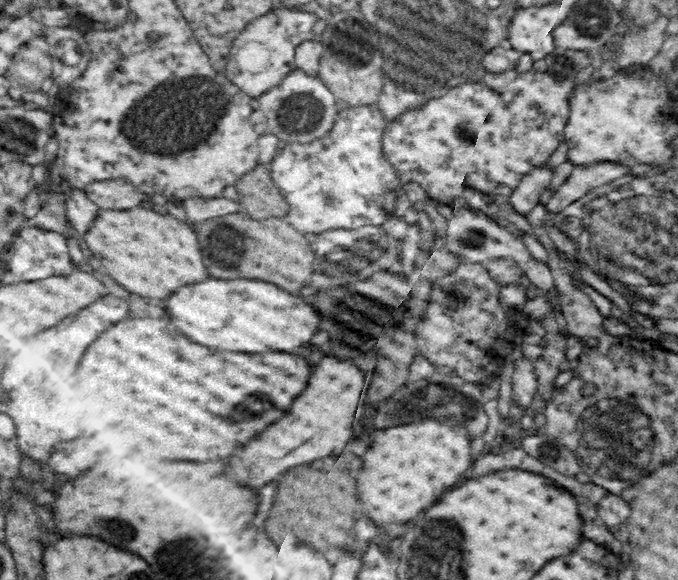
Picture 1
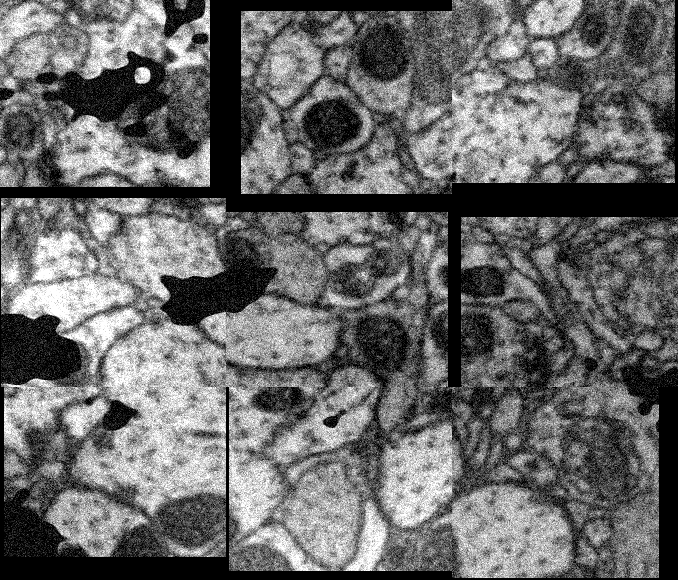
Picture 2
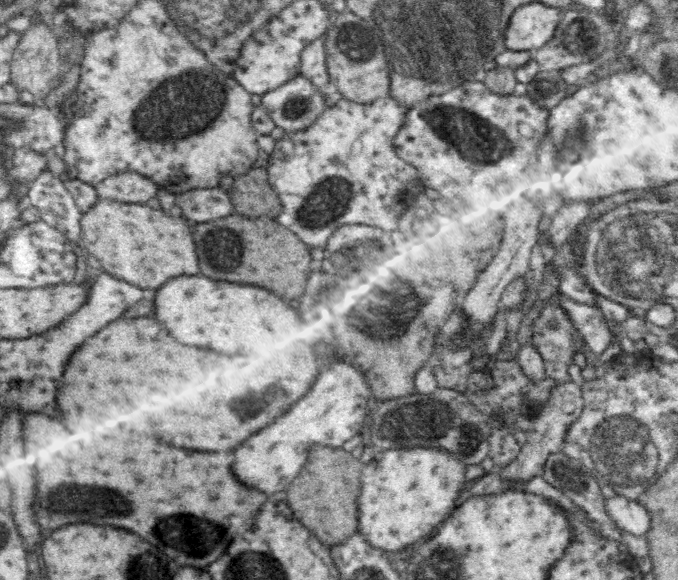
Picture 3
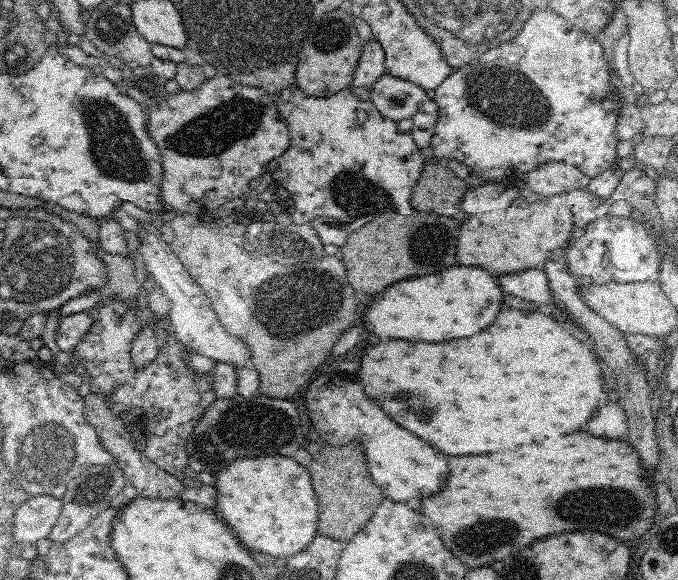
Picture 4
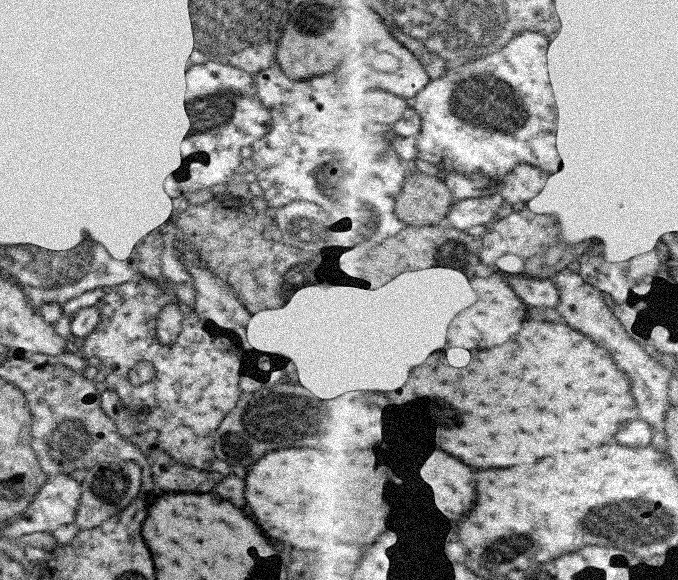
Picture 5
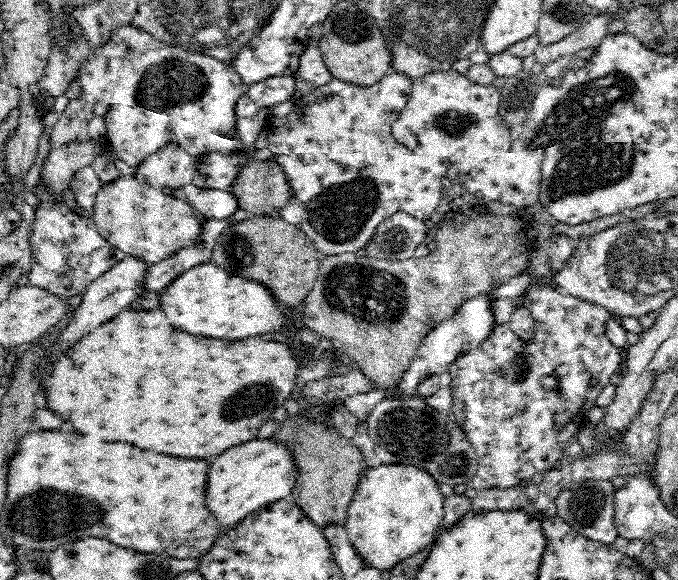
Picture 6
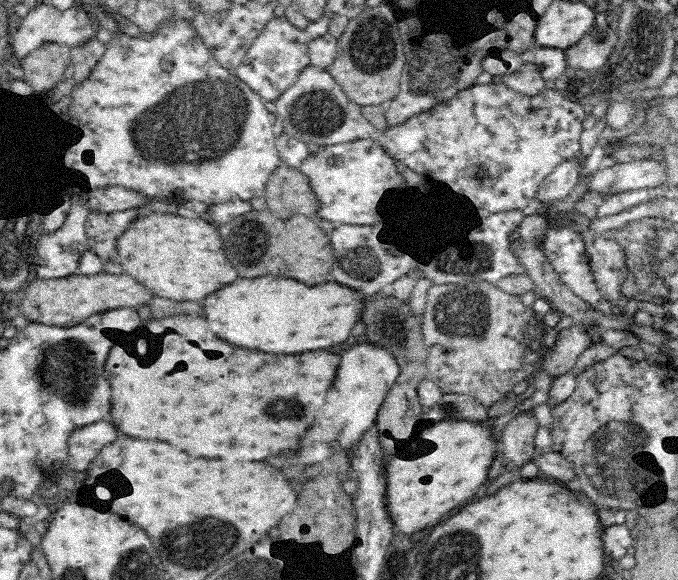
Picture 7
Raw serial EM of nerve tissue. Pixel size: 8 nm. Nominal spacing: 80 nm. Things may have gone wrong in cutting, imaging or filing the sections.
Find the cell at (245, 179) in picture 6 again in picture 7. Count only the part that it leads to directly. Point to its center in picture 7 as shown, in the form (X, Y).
(288, 193)

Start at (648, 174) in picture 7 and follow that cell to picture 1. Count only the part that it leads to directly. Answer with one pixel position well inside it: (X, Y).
(586, 178)

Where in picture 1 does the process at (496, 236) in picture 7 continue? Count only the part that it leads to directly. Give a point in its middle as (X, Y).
(472, 234)

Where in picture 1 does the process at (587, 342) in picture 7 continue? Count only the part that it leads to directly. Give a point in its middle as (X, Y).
(554, 347)

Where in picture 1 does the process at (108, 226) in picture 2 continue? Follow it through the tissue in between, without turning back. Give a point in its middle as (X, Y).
(82, 213)

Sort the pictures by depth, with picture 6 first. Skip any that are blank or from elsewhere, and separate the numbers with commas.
6, 5, 4, 3, 1, 2, 7

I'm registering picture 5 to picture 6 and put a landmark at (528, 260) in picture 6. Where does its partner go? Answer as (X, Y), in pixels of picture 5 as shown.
(167, 246)

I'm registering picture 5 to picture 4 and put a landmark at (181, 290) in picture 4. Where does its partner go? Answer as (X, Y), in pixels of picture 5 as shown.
(201, 279)

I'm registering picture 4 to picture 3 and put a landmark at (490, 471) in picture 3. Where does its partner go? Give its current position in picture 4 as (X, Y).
(178, 475)

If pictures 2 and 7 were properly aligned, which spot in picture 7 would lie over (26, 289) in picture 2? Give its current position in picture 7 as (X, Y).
(26, 285)

